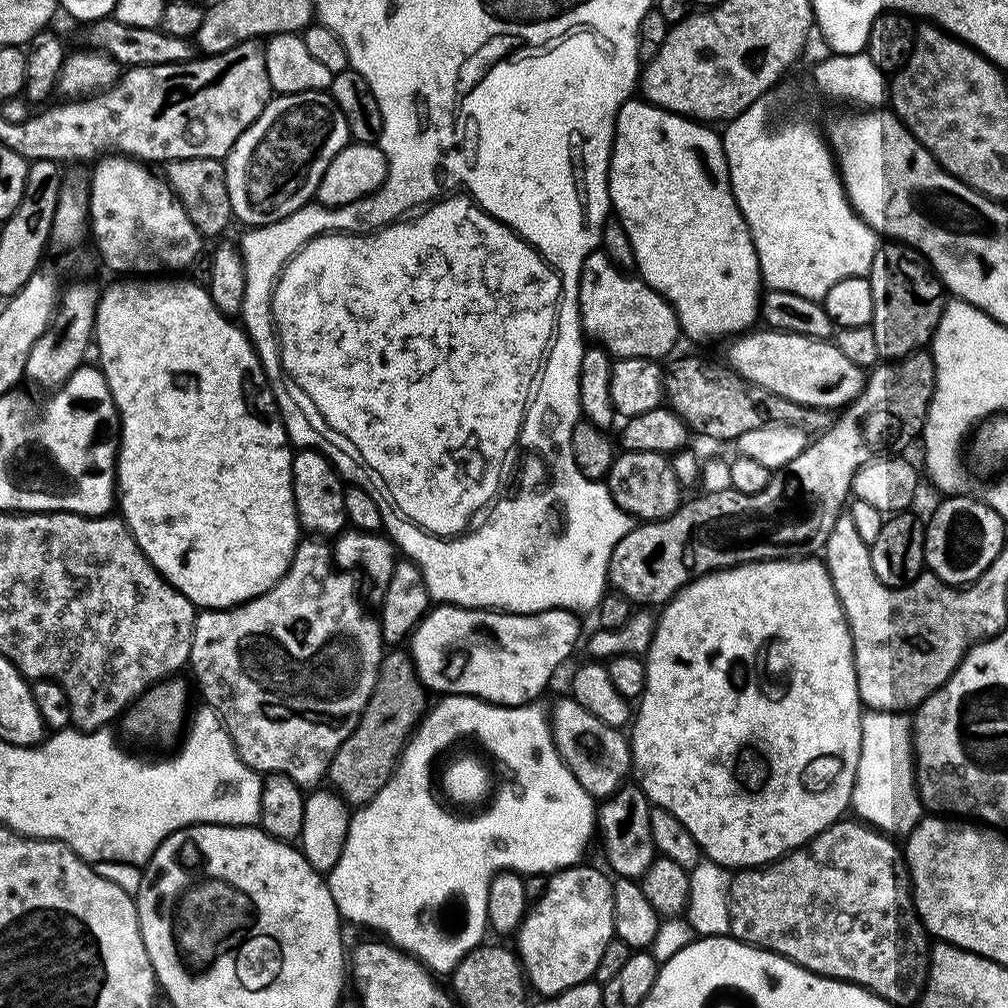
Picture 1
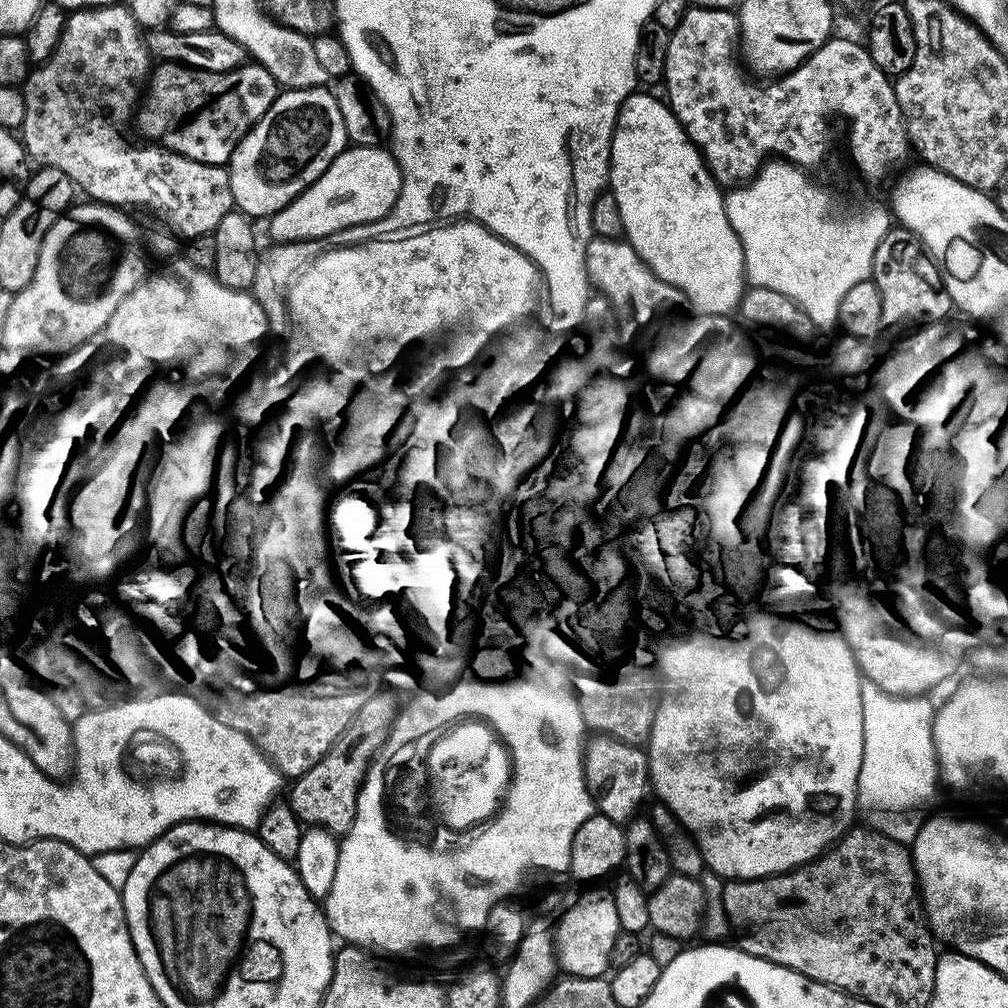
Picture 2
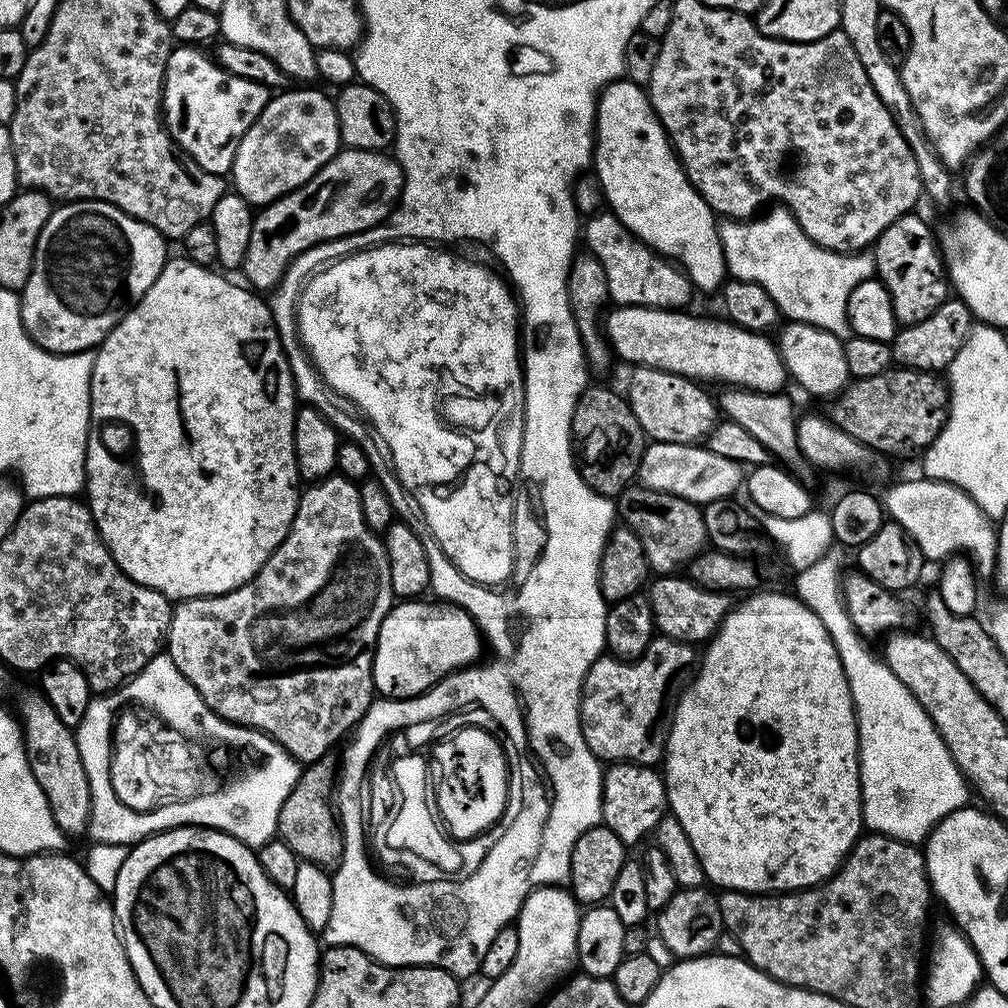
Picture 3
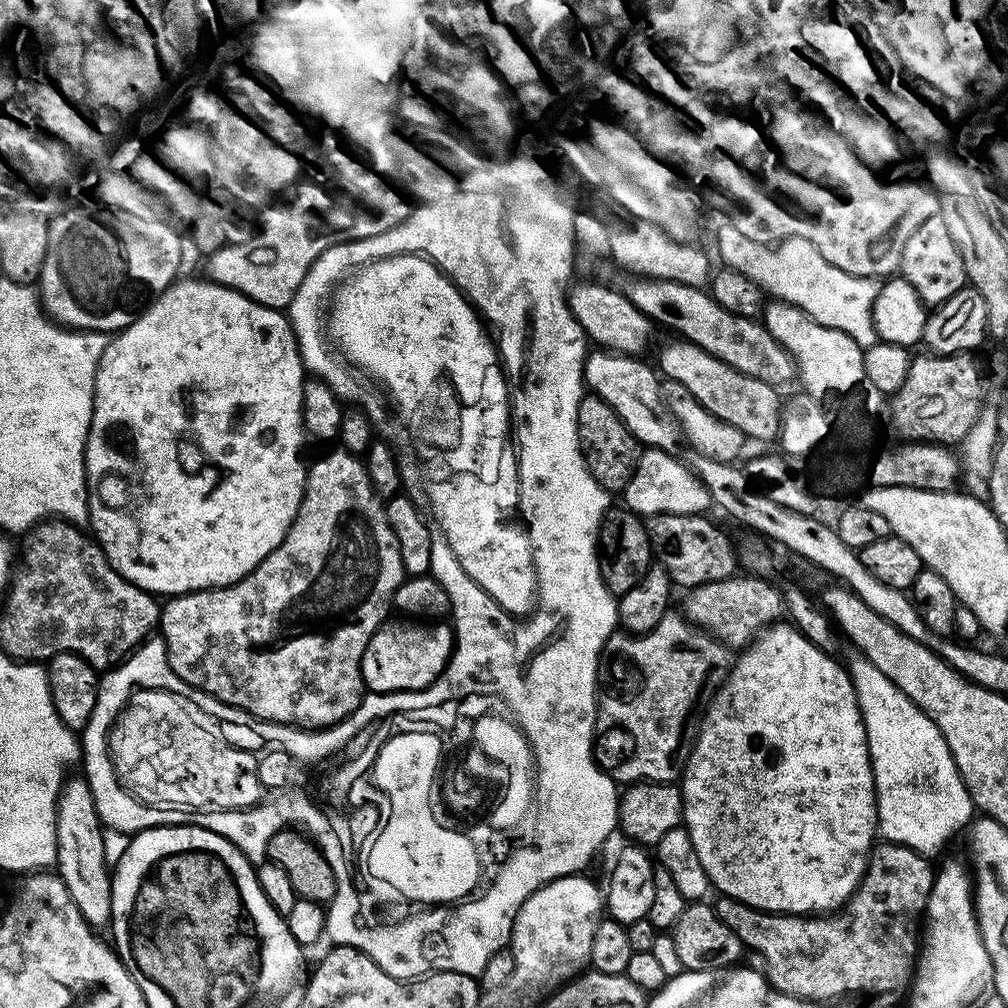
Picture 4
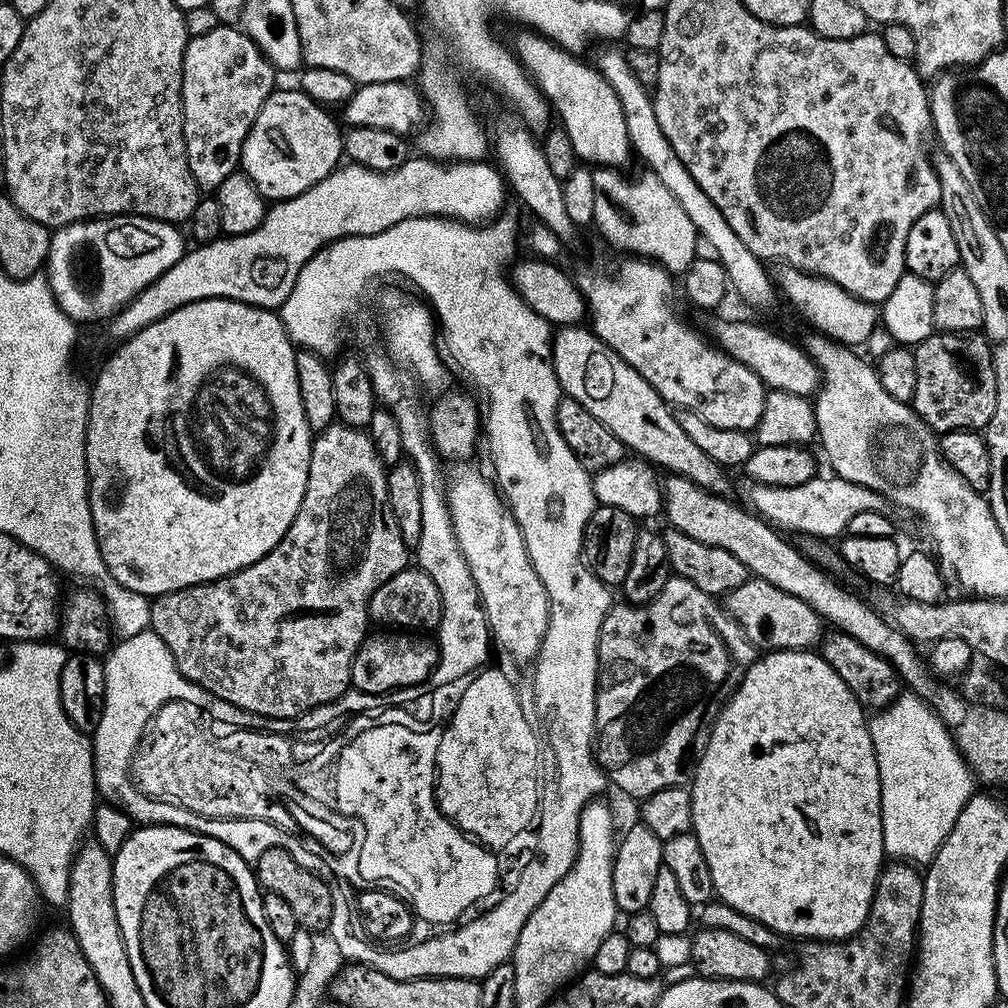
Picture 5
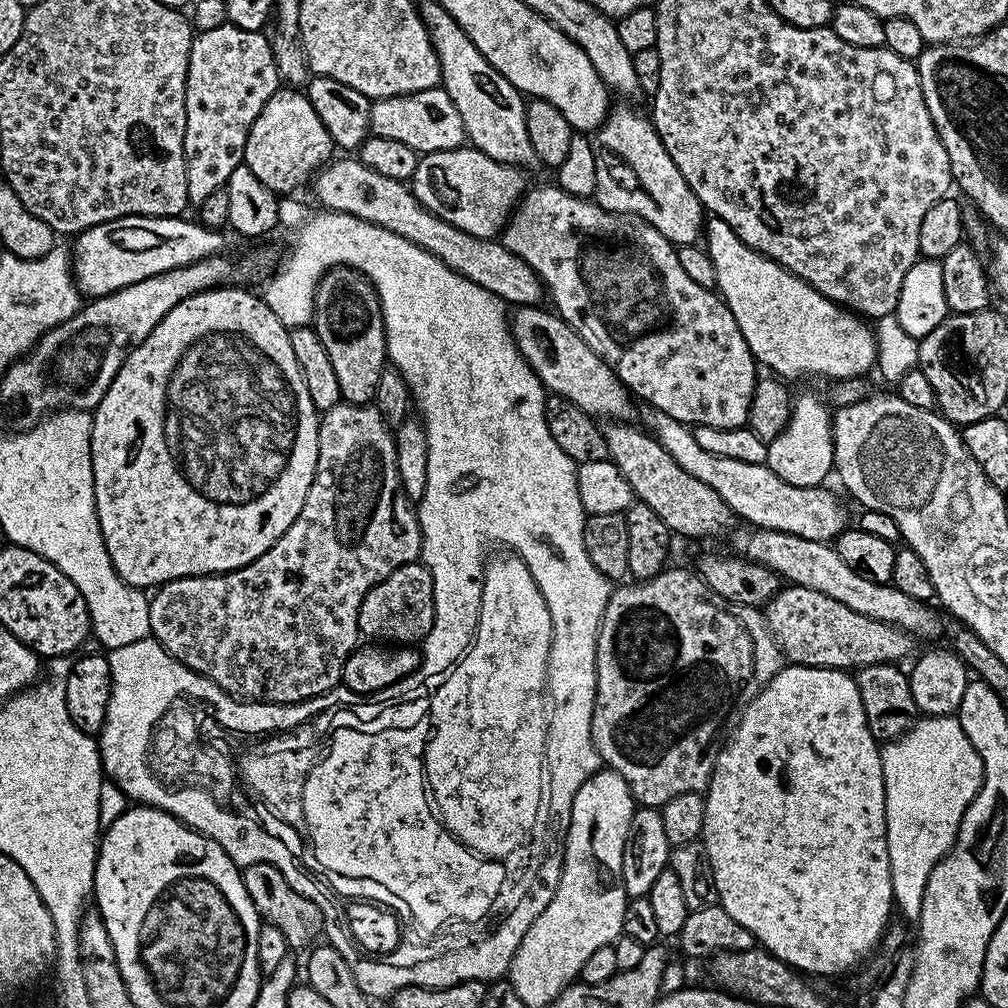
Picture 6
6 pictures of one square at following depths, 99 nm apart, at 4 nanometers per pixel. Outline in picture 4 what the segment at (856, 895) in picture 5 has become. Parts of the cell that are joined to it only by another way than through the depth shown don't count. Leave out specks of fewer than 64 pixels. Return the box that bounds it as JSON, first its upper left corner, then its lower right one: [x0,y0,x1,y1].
[678,622,878,914]

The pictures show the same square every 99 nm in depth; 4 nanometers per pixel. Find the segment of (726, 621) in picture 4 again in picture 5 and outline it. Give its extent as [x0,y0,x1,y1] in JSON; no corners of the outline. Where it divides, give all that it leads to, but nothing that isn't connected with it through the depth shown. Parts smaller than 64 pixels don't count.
[723,578,806,652]

